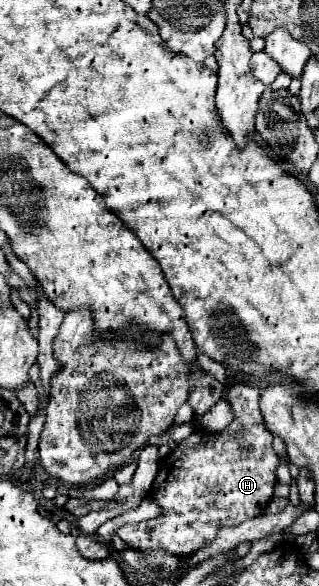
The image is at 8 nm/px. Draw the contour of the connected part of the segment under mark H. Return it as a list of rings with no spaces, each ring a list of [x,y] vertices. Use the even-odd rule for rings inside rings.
[[[231,385],[225,397],[235,413],[233,423],[221,433],[197,431],[161,459],[161,467],[151,487],[151,497],[161,505],[163,515],[121,527],[117,535],[125,543],[135,549],[161,547],[175,555],[187,555],[211,541],[219,525],[239,525],[267,509],[277,483],[275,467],[279,465],[279,457],[271,447],[273,433],[261,419],[259,395],[261,391],[257,385]],[[235,431],[243,431],[243,437],[233,439],[231,433]],[[243,445],[249,445],[251,451],[243,453]]]

